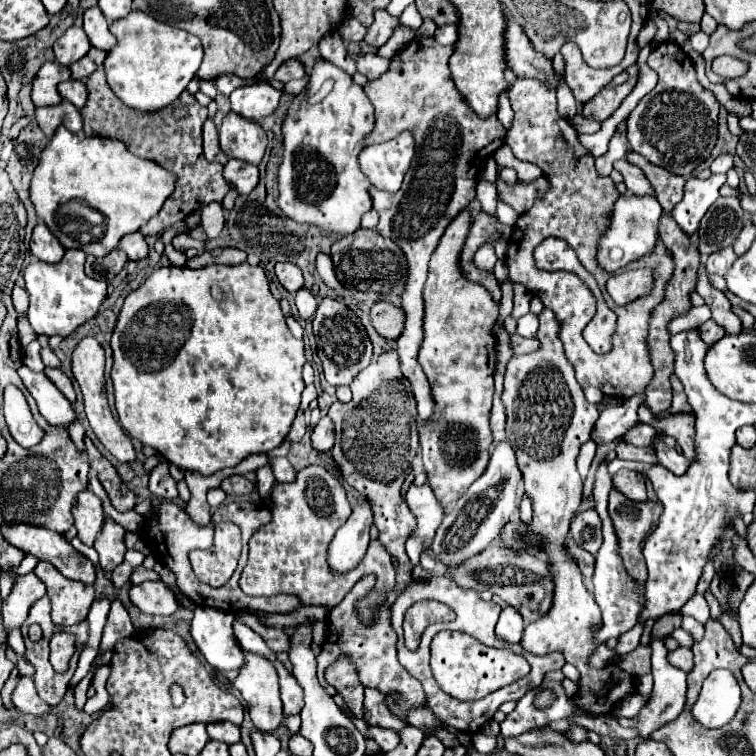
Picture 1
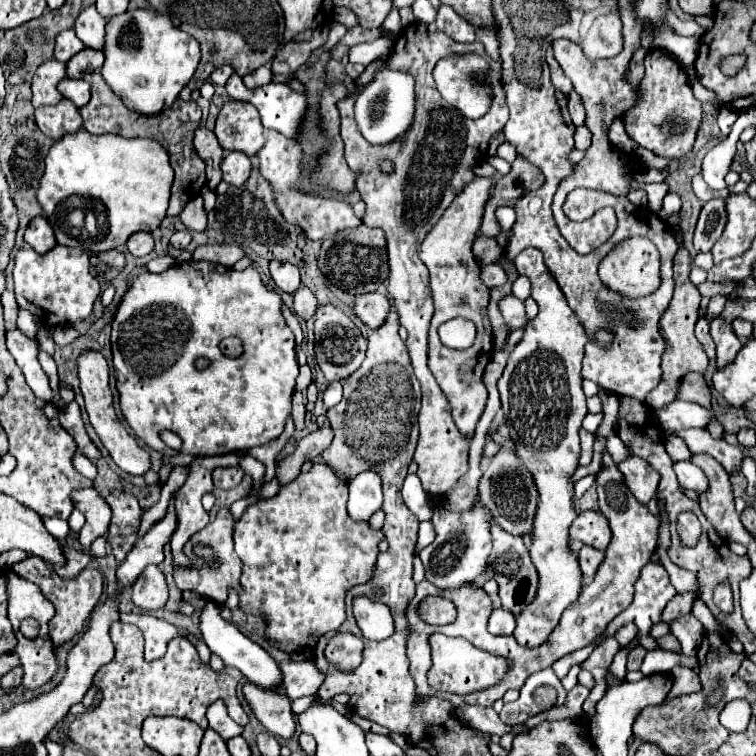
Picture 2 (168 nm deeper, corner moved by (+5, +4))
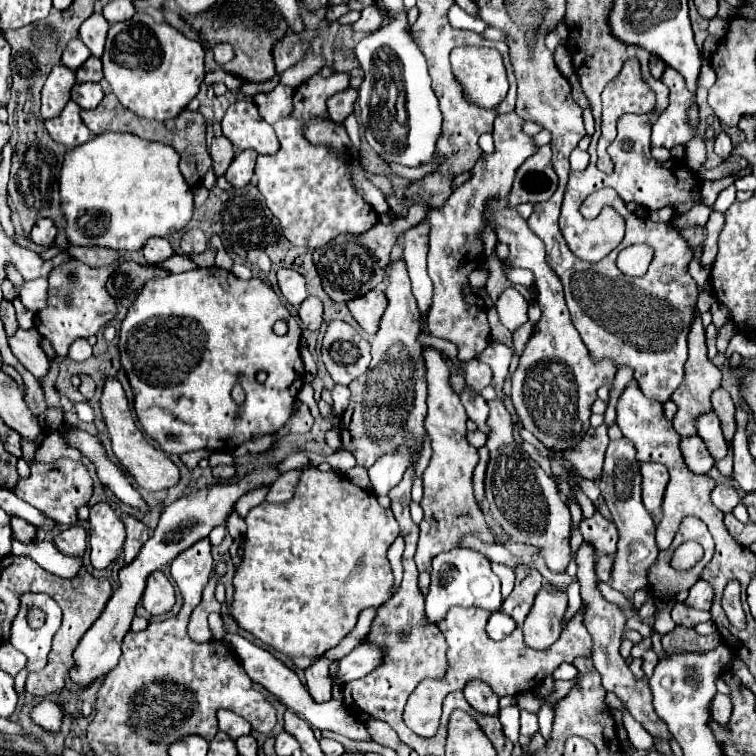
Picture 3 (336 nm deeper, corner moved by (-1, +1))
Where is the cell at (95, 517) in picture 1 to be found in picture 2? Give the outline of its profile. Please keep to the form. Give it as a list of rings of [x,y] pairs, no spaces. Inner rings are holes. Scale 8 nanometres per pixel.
[[[94,488],[76,490],[72,494],[72,500],[74,500],[74,506],[86,516],[86,524],[80,530],[78,542],[82,544],[84,550],[88,550],[96,538],[100,538],[108,532],[112,510]]]

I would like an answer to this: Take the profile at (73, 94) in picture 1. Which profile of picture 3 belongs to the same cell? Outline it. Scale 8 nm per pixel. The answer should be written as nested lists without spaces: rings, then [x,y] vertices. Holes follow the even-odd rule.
[[[76,83],[72,89],[72,101],[82,109],[94,109],[102,97],[104,93],[100,89],[100,83]]]

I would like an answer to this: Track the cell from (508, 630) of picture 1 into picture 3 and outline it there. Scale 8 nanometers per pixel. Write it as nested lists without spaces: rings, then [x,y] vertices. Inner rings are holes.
[[[492,613],[492,617],[488,619],[488,625],[486,625],[486,633],[498,641],[498,639],[504,639],[506,635],[510,635],[512,631],[516,629],[516,623],[512,617],[506,617],[506,613]]]

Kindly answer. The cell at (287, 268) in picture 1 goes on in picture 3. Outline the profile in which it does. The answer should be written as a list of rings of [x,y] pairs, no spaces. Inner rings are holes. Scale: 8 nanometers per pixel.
[[[278,269],[278,285],[292,307],[298,307],[306,295],[306,279],[294,269]]]

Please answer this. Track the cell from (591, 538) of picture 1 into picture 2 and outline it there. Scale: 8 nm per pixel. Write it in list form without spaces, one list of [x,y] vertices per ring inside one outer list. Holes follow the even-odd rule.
[[[592,510],[580,512],[570,526],[570,538],[580,540],[586,546],[606,550],[610,544],[608,520],[604,518],[602,512],[592,512]]]

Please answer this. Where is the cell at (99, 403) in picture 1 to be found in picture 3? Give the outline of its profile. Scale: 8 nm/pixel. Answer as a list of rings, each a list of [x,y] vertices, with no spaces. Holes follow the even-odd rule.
[[[108,377],[106,383],[104,383],[104,389],[102,389],[102,397],[100,397],[100,409],[102,409],[102,417],[104,417],[104,423],[108,427],[108,433],[110,433],[110,439],[112,439],[112,449],[120,461],[120,465],[134,477],[134,481],[148,489],[148,491],[164,491],[172,485],[176,485],[178,481],[178,467],[166,457],[164,451],[160,449],[154,449],[146,439],[144,435],[140,433],[140,429],[136,427],[134,419],[132,419],[132,413],[130,413],[130,407],[128,407],[128,399],[124,395],[124,389],[122,385],[118,383],[116,377]]]

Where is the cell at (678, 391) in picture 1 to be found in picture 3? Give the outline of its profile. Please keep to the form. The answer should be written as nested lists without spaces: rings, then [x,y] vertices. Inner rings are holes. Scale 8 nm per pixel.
[[[718,387],[714,393],[712,393],[712,409],[718,413],[720,417],[720,423],[722,423],[722,431],[724,431],[724,437],[728,439],[726,443],[732,443],[730,439],[734,437],[736,433],[736,421],[734,421],[734,403],[728,395],[726,389]]]

